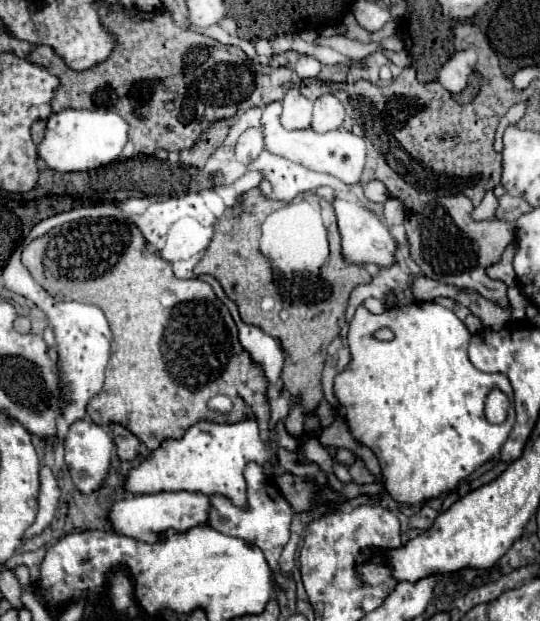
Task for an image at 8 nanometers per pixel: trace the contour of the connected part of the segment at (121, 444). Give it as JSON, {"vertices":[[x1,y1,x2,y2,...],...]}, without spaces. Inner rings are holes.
{"vertices":[[109,425,109,431,113,433,121,461,133,461,141,451,141,441,121,425]]}

